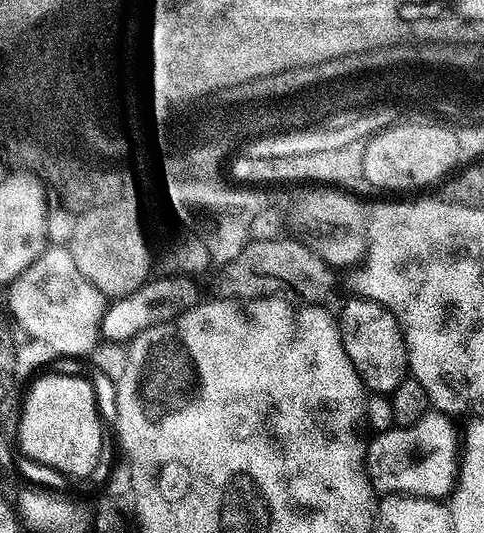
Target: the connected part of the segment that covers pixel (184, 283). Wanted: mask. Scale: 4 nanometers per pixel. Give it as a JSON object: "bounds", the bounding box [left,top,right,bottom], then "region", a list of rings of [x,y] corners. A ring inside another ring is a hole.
{"bounds":[99,273,203,343],"region":[[[180,273],[162,275],[163,277],[150,278],[135,292],[125,297],[114,298],[104,311],[99,328],[100,336],[115,343],[127,343],[145,328],[154,327],[157,323],[175,319],[183,312],[196,307],[203,295],[199,291],[197,282],[192,276]]]}

